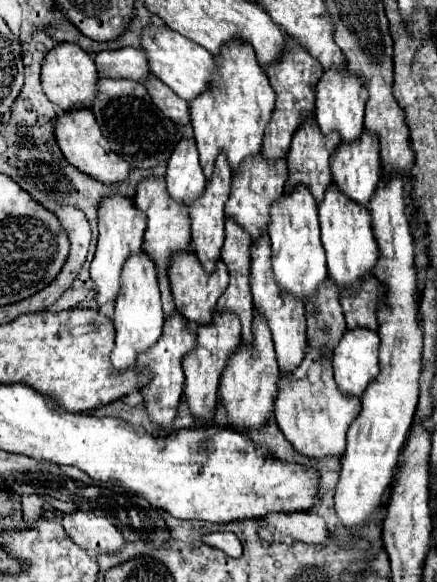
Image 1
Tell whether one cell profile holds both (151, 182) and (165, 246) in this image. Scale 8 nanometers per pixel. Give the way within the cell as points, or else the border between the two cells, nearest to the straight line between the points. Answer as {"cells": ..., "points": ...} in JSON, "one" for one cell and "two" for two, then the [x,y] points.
{"cells":"one","points":[[158,214]]}

